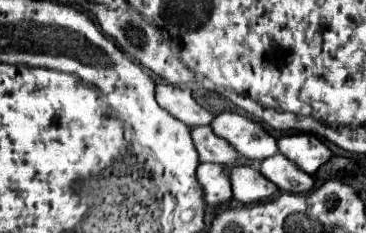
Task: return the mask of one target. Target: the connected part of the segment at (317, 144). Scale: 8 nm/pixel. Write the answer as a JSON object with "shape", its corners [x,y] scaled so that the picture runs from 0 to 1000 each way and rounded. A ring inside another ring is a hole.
{"shape":[[[844,571],[773,579],[768,597],[757,597],[757,631],[762,631],[762,657],[773,657],[822,734],[833,734],[844,751],[855,751],[910,665],[877,597],[866,597],[861,579],[844,579]]]}

